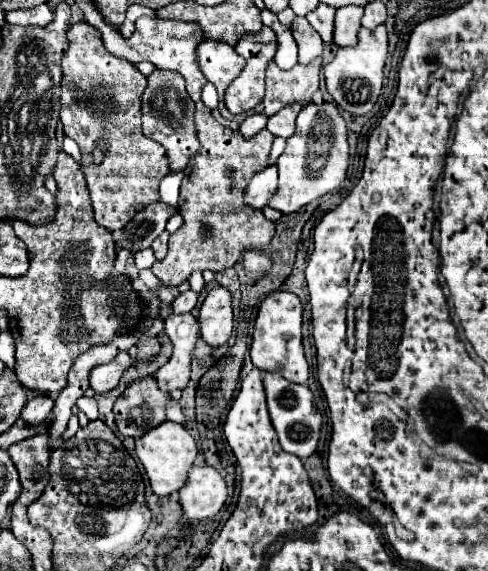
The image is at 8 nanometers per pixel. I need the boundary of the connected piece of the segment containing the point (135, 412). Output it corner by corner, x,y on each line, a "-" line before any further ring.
152,375
128,383
126,391
114,403
118,431
126,437
142,437
166,421
166,407
172,397
158,389

